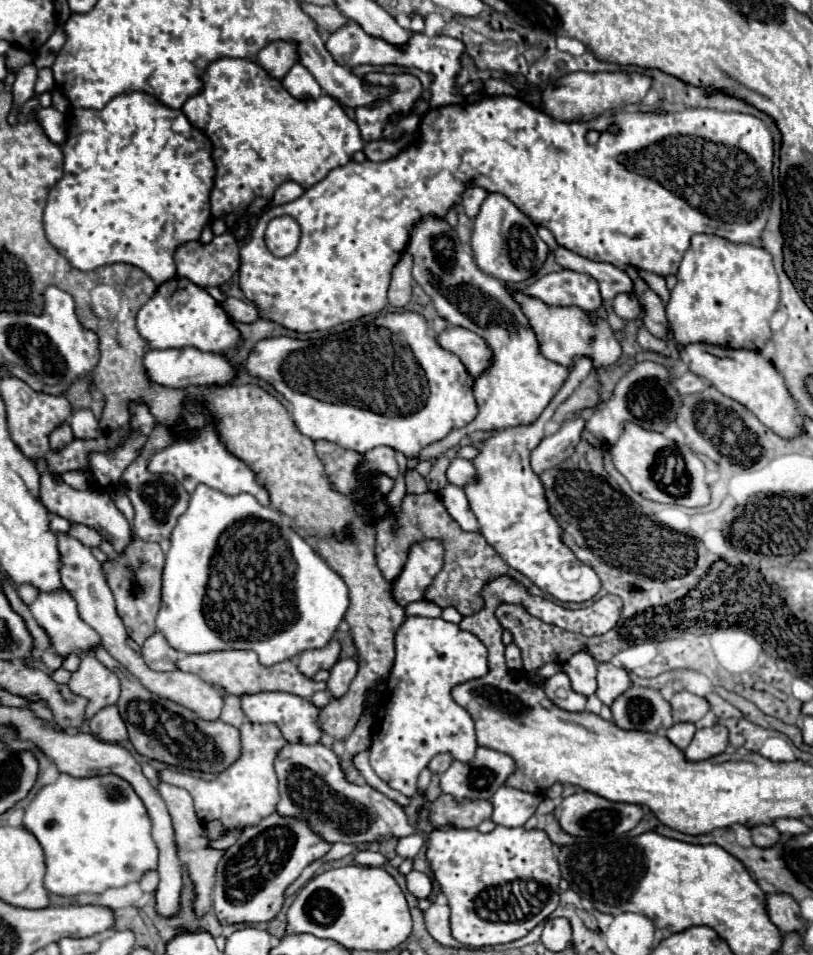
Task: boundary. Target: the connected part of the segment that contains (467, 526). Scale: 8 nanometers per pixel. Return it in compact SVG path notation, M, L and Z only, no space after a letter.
M448 484L442 492L442 502L451 517L458 522L459 526L468 532L479 530L478 522L470 509L467 497L462 488Z

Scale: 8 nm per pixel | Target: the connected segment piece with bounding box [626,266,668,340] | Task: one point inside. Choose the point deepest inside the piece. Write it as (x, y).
(654, 317)

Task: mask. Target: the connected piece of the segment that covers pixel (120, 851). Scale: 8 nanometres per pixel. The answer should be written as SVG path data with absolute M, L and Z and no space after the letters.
M60 774L60 778L54 784L44 786L26 808L22 826L28 828L42 844L46 854L44 886L48 892L58 896L76 896L80 892L102 894L108 888L138 882L148 870L154 870L158 862L158 848L150 834L152 824L146 816L146 808L136 796L134 788L114 774L94 778L74 778Z

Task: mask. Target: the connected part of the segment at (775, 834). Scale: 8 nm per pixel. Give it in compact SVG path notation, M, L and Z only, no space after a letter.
M754 826L752 828L754 844L760 848L770 848L780 840L780 832L774 826Z

